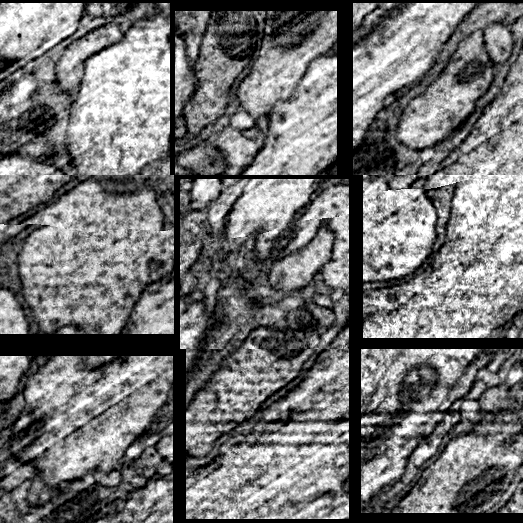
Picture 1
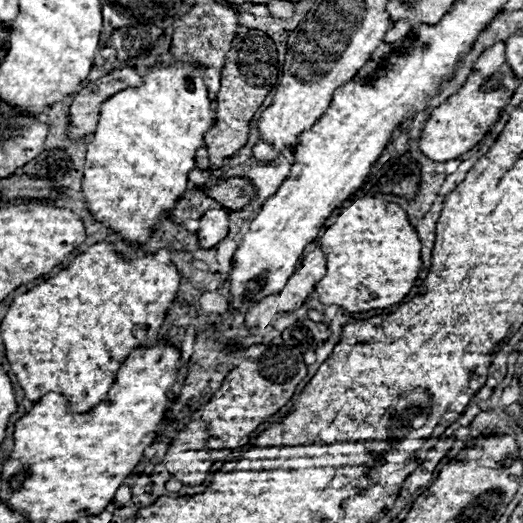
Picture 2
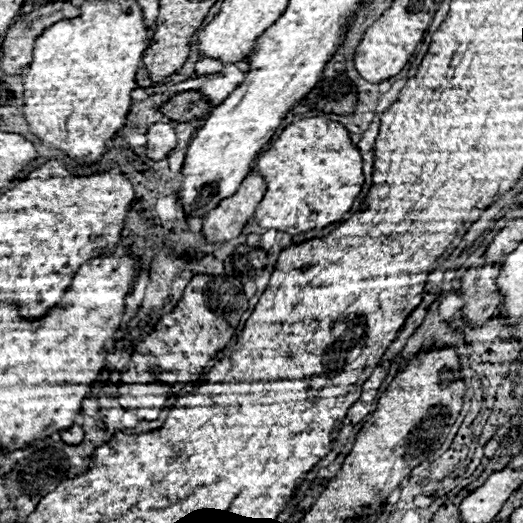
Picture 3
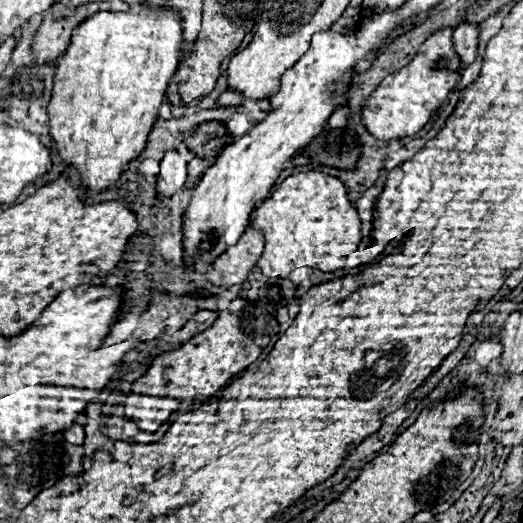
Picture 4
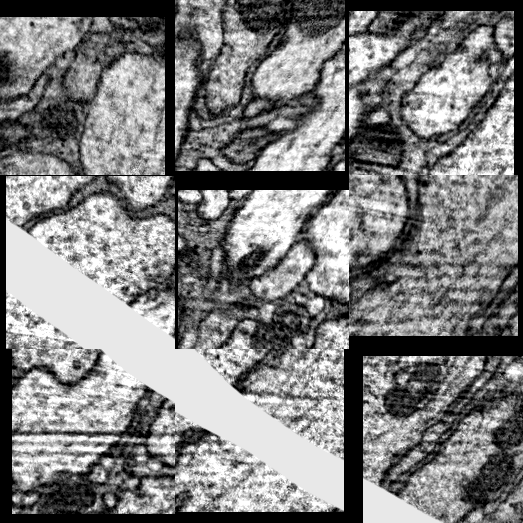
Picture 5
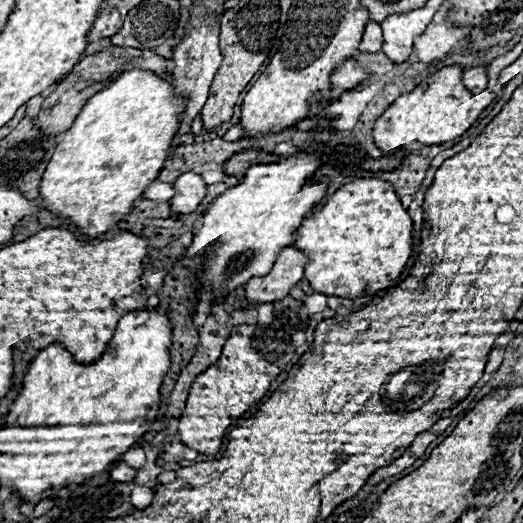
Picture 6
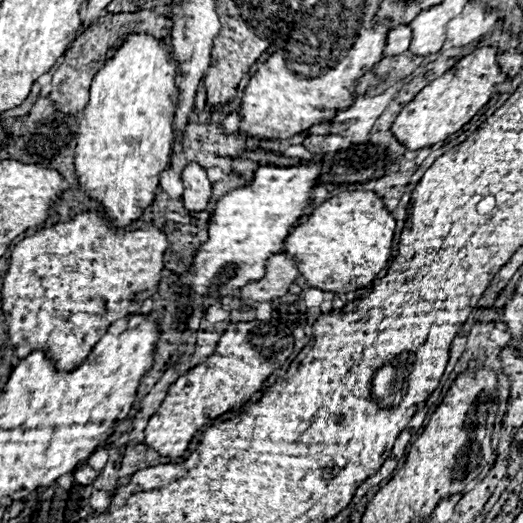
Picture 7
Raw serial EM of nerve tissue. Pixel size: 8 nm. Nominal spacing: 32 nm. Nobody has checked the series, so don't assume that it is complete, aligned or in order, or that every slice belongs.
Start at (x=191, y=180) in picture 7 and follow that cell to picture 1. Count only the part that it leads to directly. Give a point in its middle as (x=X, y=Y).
(x=207, y=186)

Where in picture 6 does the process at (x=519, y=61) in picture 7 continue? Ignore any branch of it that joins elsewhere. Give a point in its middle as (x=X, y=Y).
(x=477, y=77)

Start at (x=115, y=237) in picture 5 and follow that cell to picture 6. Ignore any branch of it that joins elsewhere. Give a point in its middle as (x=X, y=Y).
(x=38, y=298)

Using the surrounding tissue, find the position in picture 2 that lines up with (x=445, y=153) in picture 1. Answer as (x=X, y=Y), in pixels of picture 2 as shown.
(x=472, y=163)

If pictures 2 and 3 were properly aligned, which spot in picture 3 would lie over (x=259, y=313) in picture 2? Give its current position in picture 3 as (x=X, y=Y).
(x=217, y=216)

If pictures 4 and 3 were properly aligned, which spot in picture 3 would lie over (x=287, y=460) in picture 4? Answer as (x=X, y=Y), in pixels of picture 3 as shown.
(x=284, y=442)

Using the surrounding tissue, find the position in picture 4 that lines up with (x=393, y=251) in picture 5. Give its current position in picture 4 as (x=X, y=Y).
(x=383, y=254)

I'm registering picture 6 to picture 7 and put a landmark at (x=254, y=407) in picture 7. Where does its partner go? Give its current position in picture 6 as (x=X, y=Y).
(x=266, y=405)

